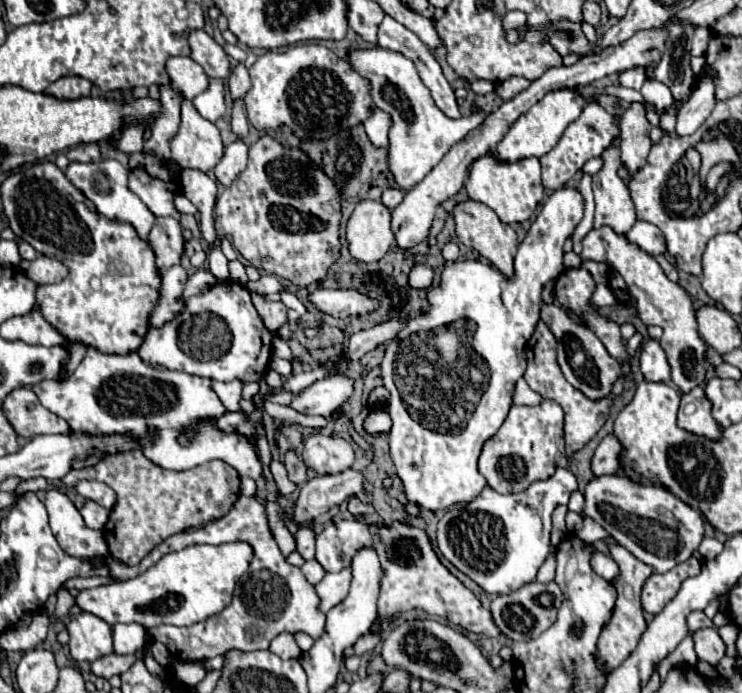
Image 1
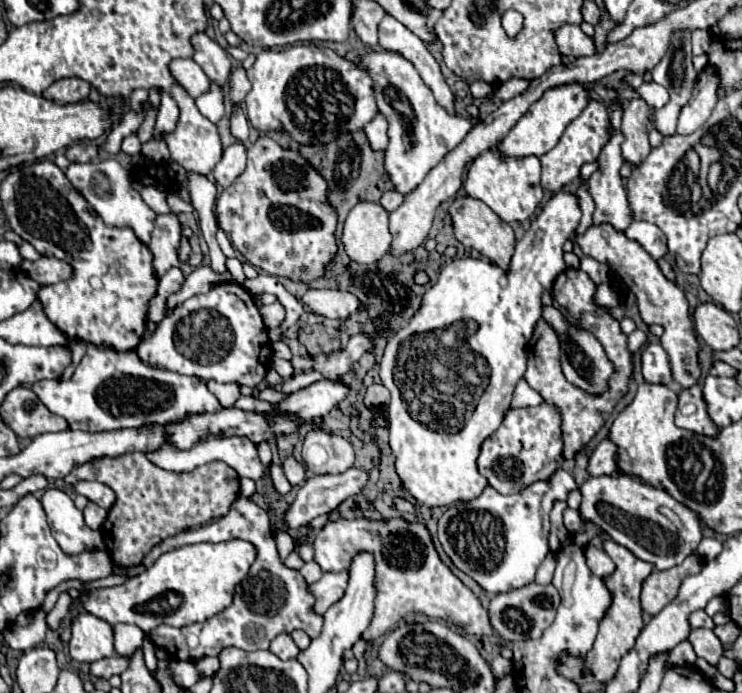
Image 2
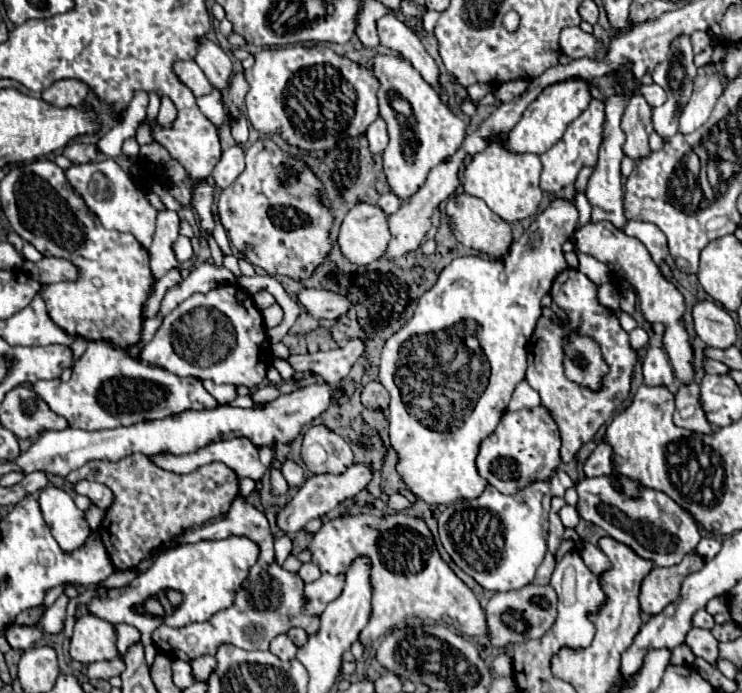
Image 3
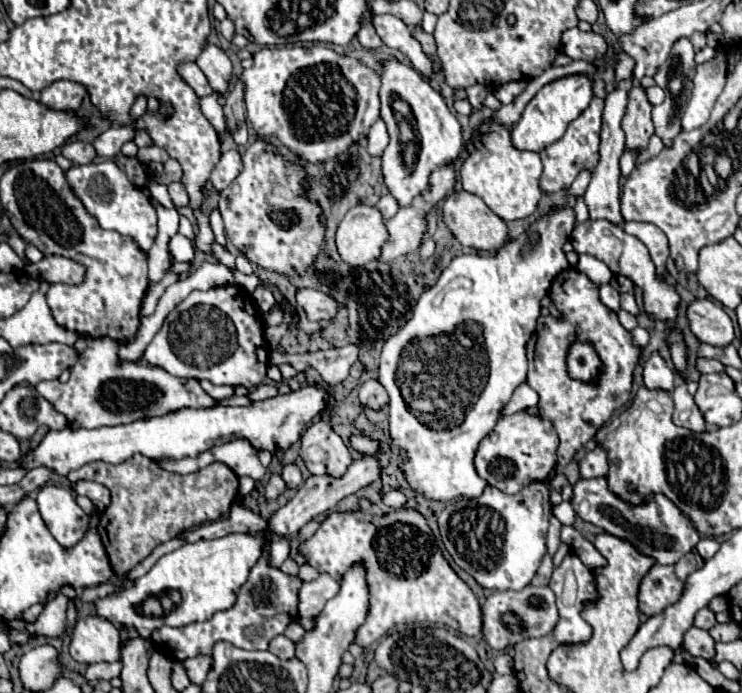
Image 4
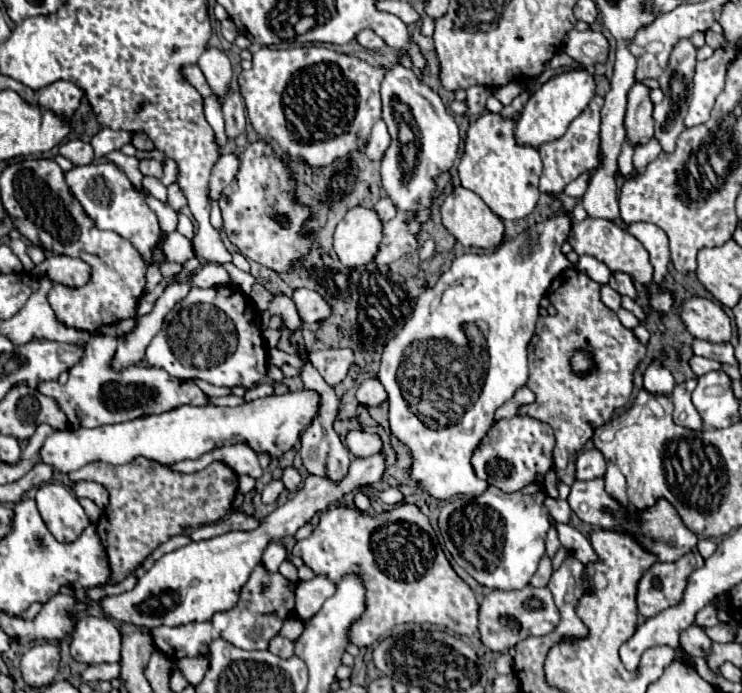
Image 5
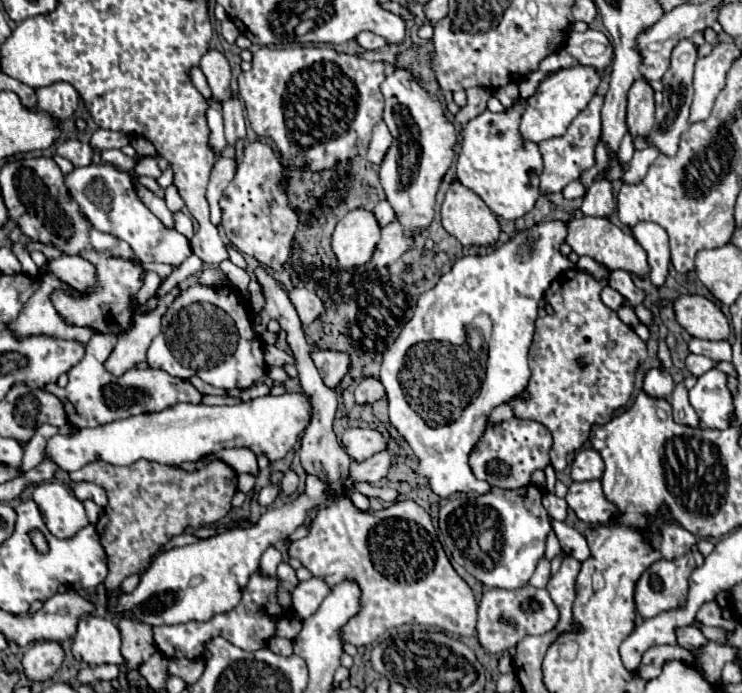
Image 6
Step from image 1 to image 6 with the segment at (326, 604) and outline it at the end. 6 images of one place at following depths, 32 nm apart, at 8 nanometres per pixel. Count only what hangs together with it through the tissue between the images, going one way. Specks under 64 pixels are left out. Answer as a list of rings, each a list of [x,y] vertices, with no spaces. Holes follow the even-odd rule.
[[[312,578],[306,582],[298,582],[298,586],[292,592],[292,606],[298,618],[308,618],[312,616],[322,600],[332,592],[332,588],[322,580],[322,578]]]

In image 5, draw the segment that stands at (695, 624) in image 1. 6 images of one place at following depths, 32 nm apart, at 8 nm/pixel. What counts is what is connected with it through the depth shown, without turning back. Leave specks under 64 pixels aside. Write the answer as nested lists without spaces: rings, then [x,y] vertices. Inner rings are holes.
[[[712,604],[704,606],[698,614],[696,614],[696,626],[700,628],[710,628],[710,626],[716,626],[718,624],[718,618],[716,618],[716,608]]]

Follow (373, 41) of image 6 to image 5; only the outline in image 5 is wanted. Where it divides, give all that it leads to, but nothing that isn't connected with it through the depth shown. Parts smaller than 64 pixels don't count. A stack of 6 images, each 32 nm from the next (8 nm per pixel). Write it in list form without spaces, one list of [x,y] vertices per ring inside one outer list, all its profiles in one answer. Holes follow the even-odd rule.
[[[362,30],[362,32],[356,36],[356,40],[360,42],[360,46],[370,48],[370,50],[380,50],[380,48],[384,48],[382,38],[378,38],[378,36],[374,34],[374,30]]]

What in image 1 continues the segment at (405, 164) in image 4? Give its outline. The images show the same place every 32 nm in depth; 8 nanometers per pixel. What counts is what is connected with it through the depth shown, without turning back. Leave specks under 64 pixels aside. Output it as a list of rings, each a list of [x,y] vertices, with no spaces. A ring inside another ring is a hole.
[[[380,46],[348,48],[348,62],[362,78],[368,80],[370,96],[374,104],[384,112],[392,114],[394,124],[390,128],[388,160],[390,160],[390,170],[396,178],[396,184],[404,192],[410,190],[414,184],[418,184],[446,156],[446,152],[456,142],[460,142],[470,130],[478,128],[488,118],[488,112],[484,110],[460,120],[446,118],[434,104],[430,90],[422,84],[414,62],[404,54],[398,54],[394,50],[380,48]]]

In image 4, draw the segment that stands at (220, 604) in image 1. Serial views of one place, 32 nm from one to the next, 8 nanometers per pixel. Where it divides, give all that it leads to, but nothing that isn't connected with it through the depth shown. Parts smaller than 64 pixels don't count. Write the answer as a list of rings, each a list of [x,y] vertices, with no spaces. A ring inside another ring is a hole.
[[[228,534],[226,538],[216,540],[200,540],[196,544],[184,544],[178,550],[164,554],[148,574],[134,580],[132,588],[124,588],[108,594],[94,602],[94,612],[110,622],[120,622],[126,626],[134,626],[138,634],[152,634],[160,626],[186,626],[192,622],[206,622],[220,610],[228,610],[236,602],[236,594],[246,582],[250,568],[258,562],[262,554],[262,538],[250,534]]]

